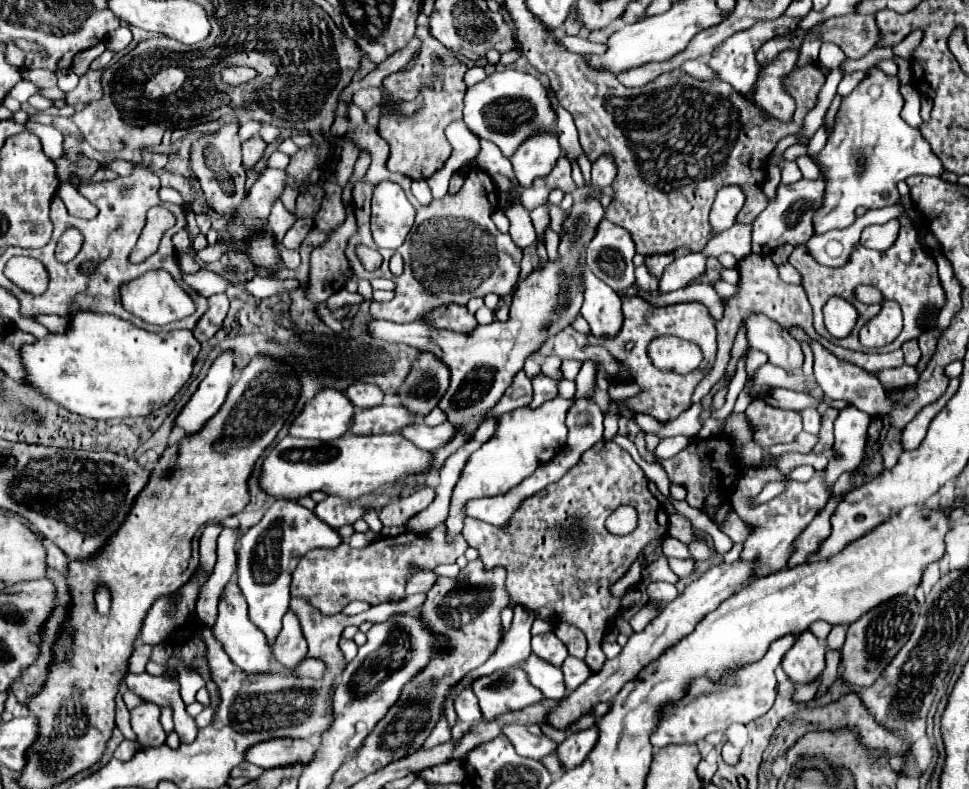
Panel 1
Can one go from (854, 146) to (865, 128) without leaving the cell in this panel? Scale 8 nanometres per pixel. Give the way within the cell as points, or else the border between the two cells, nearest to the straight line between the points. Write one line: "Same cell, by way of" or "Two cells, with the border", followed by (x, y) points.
Same cell, by way of (862, 144)

